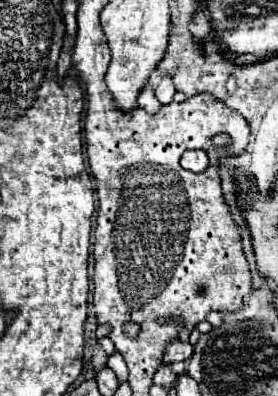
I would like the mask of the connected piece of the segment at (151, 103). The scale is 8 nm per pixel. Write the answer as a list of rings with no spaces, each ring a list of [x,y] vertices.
[[[146,85],[146,87],[142,89],[142,93],[138,95],[138,107],[144,109],[146,113],[158,113],[158,109],[162,107],[160,101],[156,99],[156,95],[154,95],[152,85]]]

